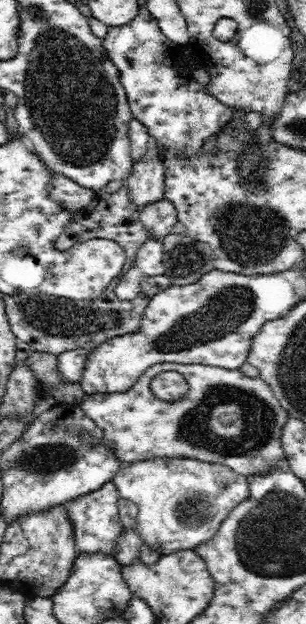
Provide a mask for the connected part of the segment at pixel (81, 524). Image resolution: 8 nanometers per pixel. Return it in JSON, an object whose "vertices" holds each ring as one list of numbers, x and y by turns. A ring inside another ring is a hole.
{"vertices":[[107,481,105,485,102,485,101,489,95,490,86,496,78,497,66,504,66,515,70,516,70,520,74,524,74,539,78,553,102,552,110,556,114,555,115,545,124,531,124,527,118,516,118,505,116,504,118,499,120,499,118,488,114,486,113,481]]}

